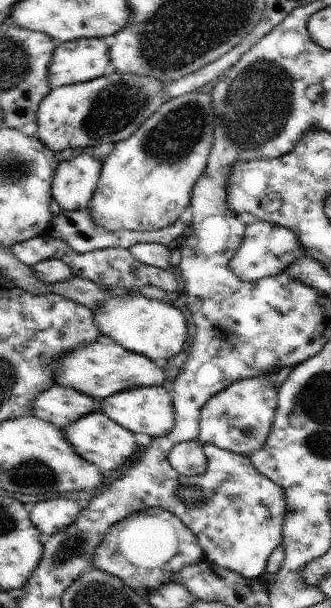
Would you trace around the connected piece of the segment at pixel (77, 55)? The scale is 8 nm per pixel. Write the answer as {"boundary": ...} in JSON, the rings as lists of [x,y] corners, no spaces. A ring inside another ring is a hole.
{"boundary":[[[81,38],[59,43],[49,64],[51,88],[85,83],[107,75],[111,70],[110,39]]]}

